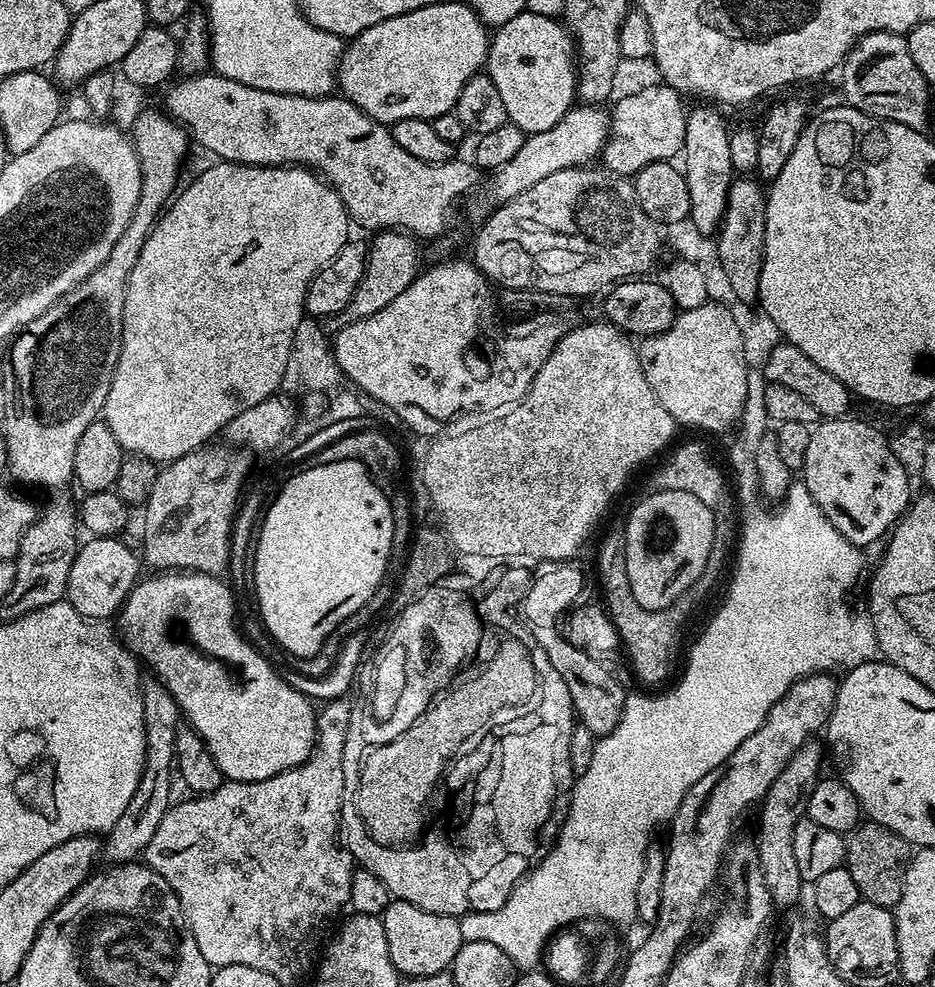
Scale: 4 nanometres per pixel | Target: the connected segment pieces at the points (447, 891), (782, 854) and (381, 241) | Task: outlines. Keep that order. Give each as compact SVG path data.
M353 726L346 730L346 742L342 746L342 782L344 783L344 799L340 805L340 835L342 843L359 867L370 870L370 874L380 879L390 890L390 894L402 902L410 902L422 910L430 910L430 914L459 917L459 910L464 908L464 890L467 885L464 875L458 872L458 866L444 853L440 847L440 839L429 835L423 849L415 852L385 852L376 847L374 837L366 834L358 818L358 807L355 806L357 781L360 779L360 762L364 759L366 745L360 729Z
M816 742L803 744L794 754L794 758L790 758L774 786L770 786L758 808L760 833L754 837L754 843L764 881L777 909L788 908L791 904L798 903L800 887L805 887L806 884L798 874L798 861L794 859L794 826L798 826L798 822L805 819L810 794L814 794L814 786L821 776L819 746Z
M380 230L373 236L376 237L370 240L368 262L374 270L364 273L362 282L358 282L358 290L354 290L354 298L350 298L340 311L338 320L341 325L353 324L362 318L370 318L370 314L378 314L382 306L390 306L390 302L394 302L394 298L398 298L398 294L402 294L402 290L406 290L406 286L410 286L410 282L414 282L422 271L417 237L403 230Z

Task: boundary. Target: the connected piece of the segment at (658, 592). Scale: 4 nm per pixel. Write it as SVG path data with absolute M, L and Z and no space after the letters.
M662 490L661 492L649 491L649 496L644 496L632 508L632 513L628 516L628 525L624 528L624 540L622 539L622 551L626 554L626 578L630 590L634 590L634 598L638 598L638 606L642 606L646 610L662 610L670 608L672 603L682 595L690 585L698 579L706 568L707 559L710 558L711 546L714 544L715 526L717 513L714 511L713 505L694 498L694 494L685 494L682 490Z

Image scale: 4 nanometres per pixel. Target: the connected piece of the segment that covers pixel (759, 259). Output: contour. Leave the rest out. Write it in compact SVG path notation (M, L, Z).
M733 179L728 191L728 201L723 218L720 219L720 227L715 233L716 256L720 259L720 268L728 279L728 288L733 292L735 299L742 303L755 305L760 295L760 279L762 278L762 262L764 261L764 235L766 234L766 192L755 179Z

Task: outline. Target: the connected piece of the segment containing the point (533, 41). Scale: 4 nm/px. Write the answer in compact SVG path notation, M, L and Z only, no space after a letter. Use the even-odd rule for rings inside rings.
M525 10L519 12L510 22L499 25L491 33L486 61L486 74L498 86L498 94L502 94L502 103L506 106L508 123L518 126L526 134L550 130L554 122L558 122L574 107L576 95L576 78L578 64L574 59L574 41L572 33L559 19L543 16L540 12Z

